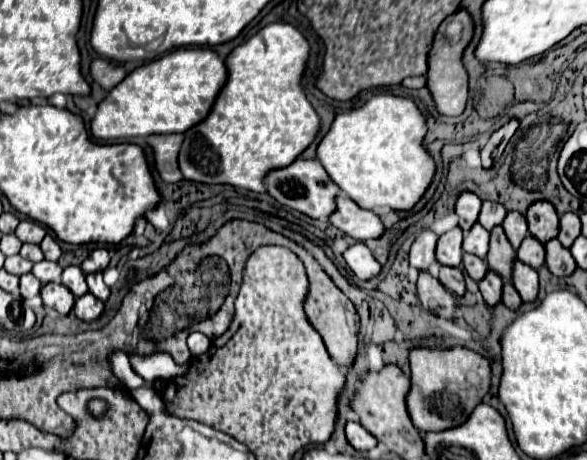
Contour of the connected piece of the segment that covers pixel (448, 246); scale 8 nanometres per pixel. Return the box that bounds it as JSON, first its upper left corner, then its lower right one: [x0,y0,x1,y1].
[436,227,462,267]

